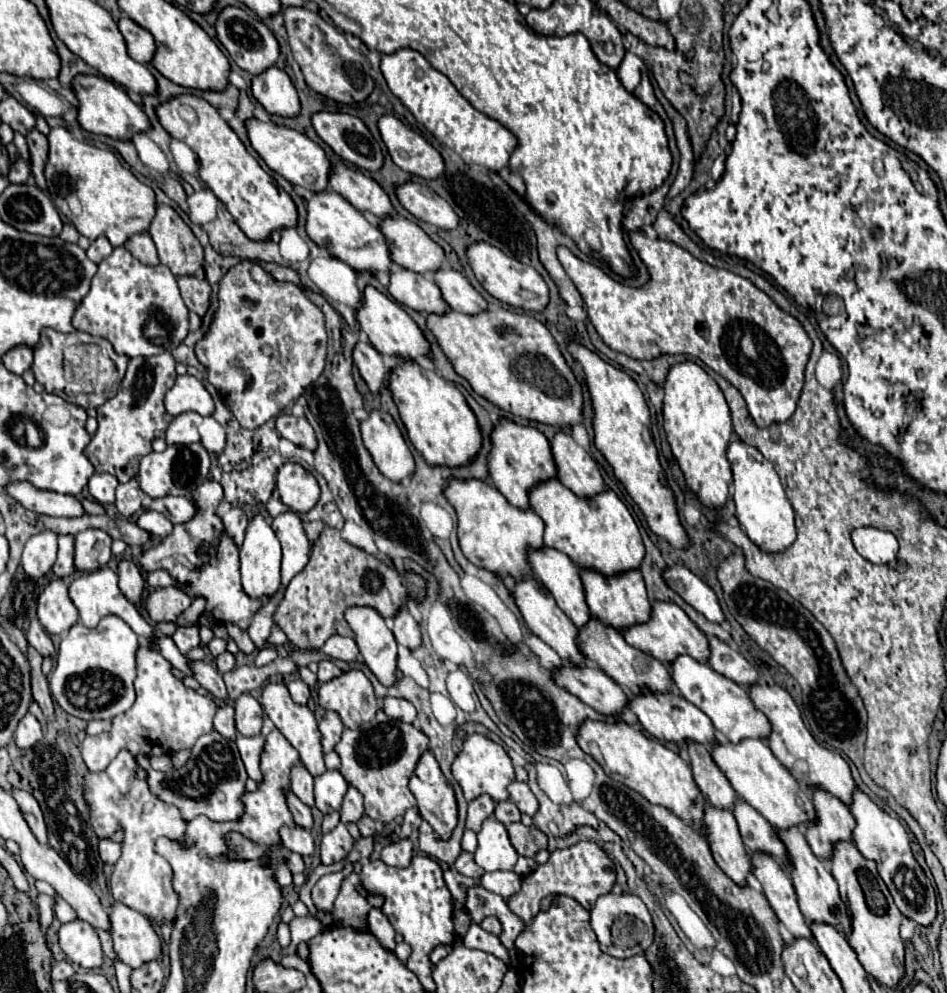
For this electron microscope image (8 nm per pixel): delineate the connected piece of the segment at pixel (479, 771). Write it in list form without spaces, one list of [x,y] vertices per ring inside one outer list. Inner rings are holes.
[[[472,733],[466,737],[462,751],[456,755],[456,759],[452,763],[452,775],[460,783],[466,801],[472,801],[482,793],[488,793],[498,803],[498,801],[508,799],[506,787],[514,781],[514,765],[502,745],[494,743],[492,739],[488,739],[480,733]]]

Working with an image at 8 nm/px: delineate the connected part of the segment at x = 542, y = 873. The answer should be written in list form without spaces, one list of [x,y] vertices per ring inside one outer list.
[[[580,841],[572,847],[552,851],[548,863],[538,865],[538,869],[532,875],[524,877],[522,889],[518,893],[510,895],[506,899],[506,903],[508,903],[510,911],[518,919],[522,919],[524,925],[528,927],[534,921],[534,915],[538,915],[538,905],[540,905],[542,897],[546,897],[550,893],[562,893],[562,895],[576,899],[578,903],[582,903],[582,907],[586,907],[586,911],[590,911],[598,897],[612,891],[614,881],[616,881],[616,869],[614,869],[614,863],[606,857],[606,853],[592,841]]]

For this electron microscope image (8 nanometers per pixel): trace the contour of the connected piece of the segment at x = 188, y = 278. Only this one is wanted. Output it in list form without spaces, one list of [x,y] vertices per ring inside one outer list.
[[[178,275],[178,287],[188,309],[204,317],[210,301],[210,285],[202,275]]]

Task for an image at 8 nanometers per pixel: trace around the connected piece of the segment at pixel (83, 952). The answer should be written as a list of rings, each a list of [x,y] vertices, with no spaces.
[[[72,921],[60,927],[60,947],[68,961],[82,969],[98,969],[104,963],[100,939],[90,923]]]

